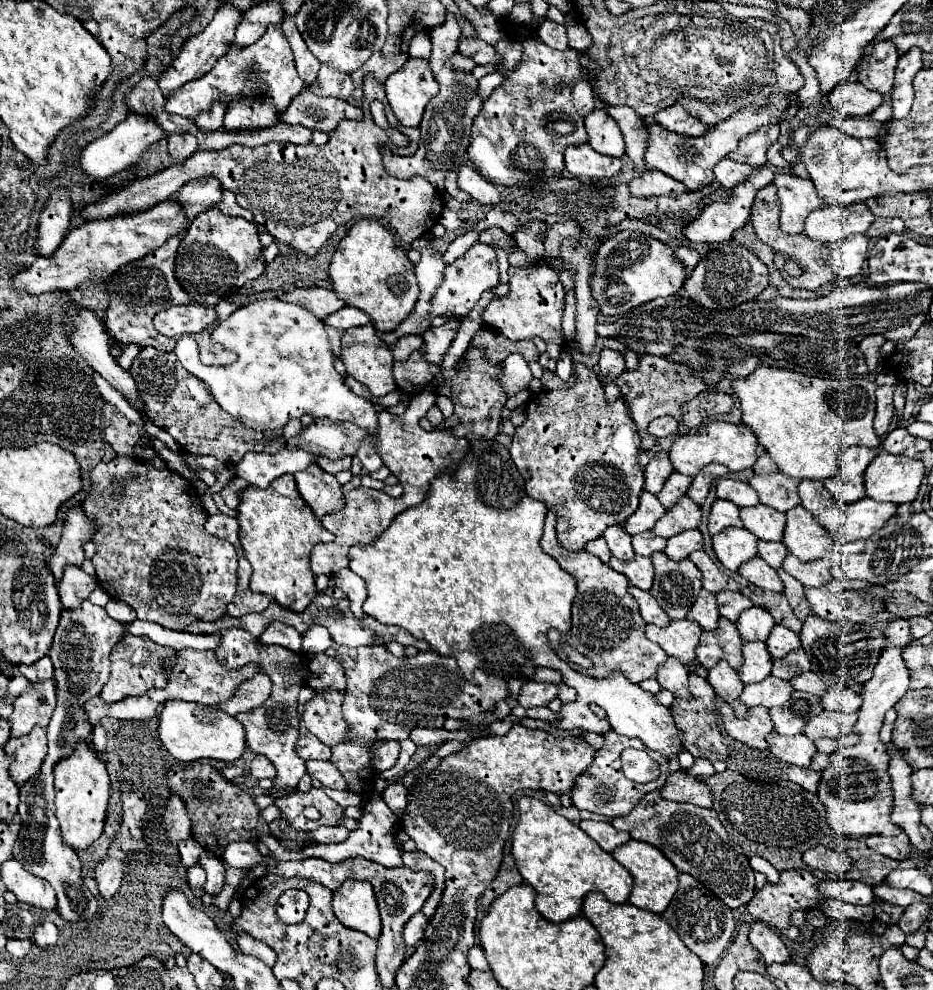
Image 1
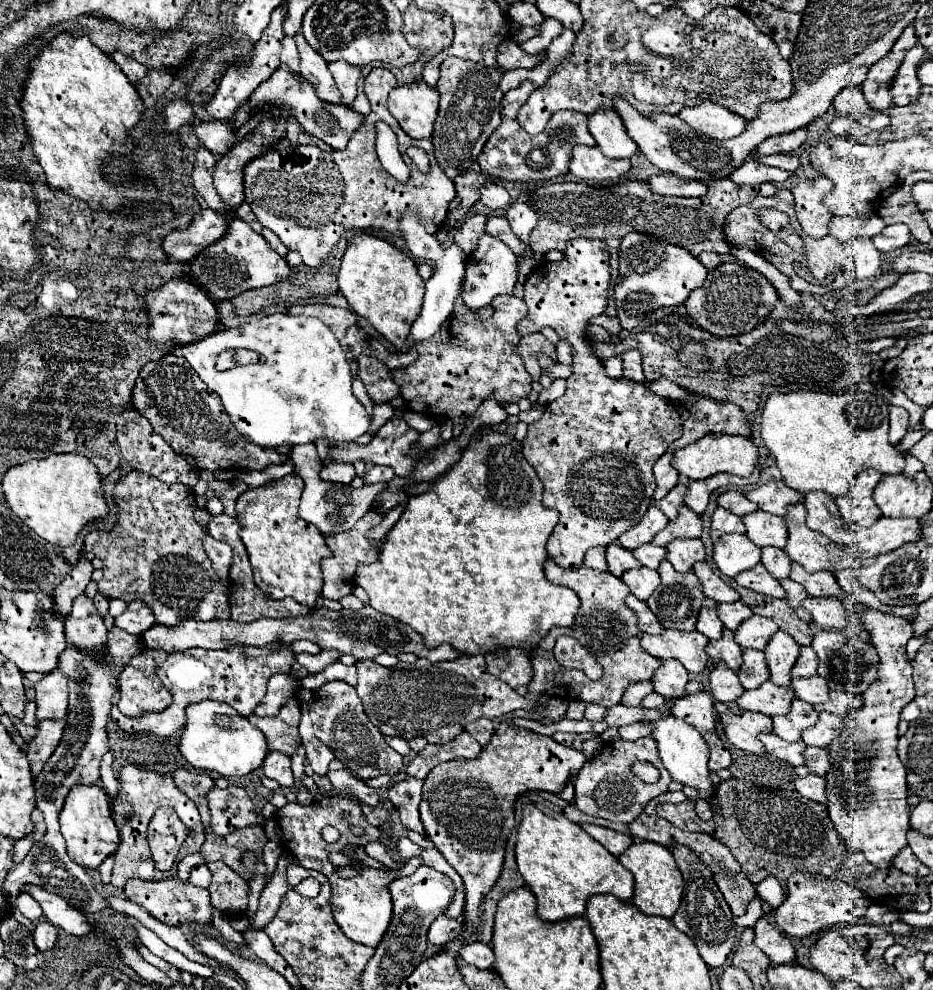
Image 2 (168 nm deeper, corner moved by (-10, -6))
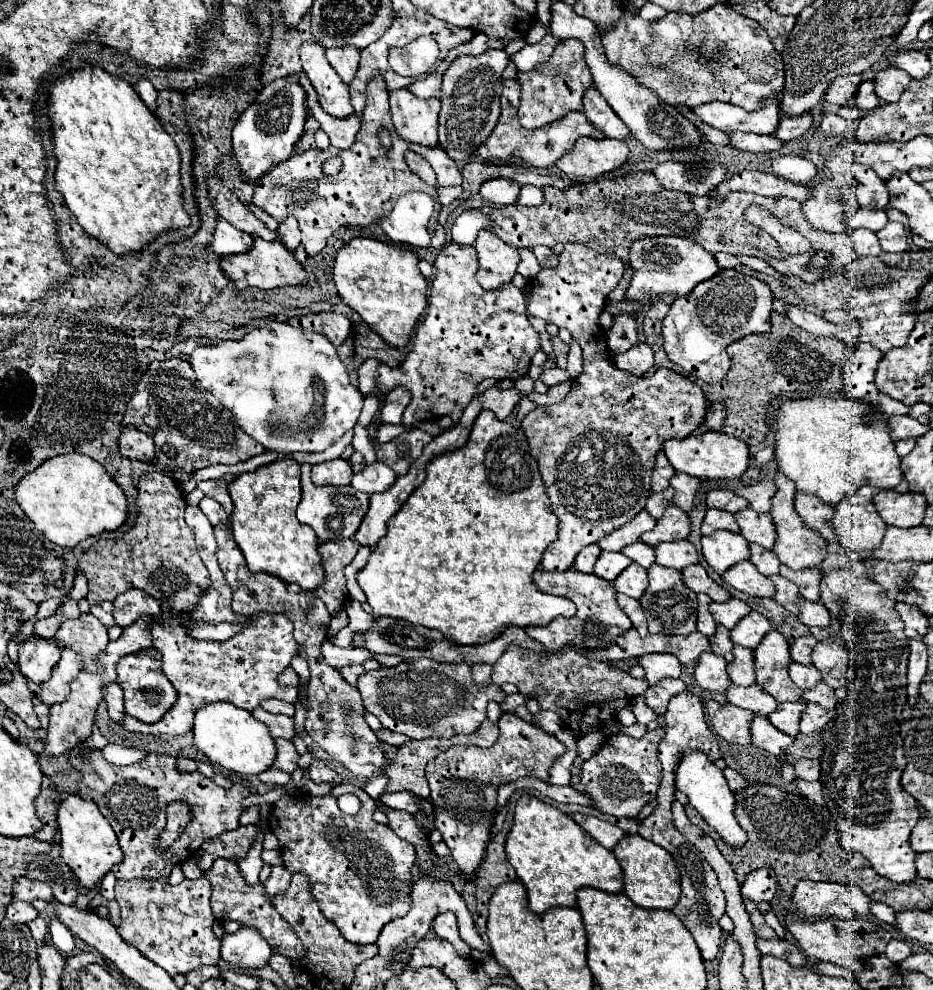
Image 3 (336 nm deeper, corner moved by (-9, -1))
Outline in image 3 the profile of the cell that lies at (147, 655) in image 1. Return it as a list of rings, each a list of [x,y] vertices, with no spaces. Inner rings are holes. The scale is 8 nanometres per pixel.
[[[152,648],[142,650],[138,654],[124,656],[116,666],[116,674],[118,674],[118,684],[124,690],[126,712],[130,716],[138,718],[140,722],[146,722],[146,724],[158,722],[178,700],[178,692],[174,690],[170,680],[162,674],[162,668],[160,668],[160,662],[158,662],[158,652],[152,650]]]

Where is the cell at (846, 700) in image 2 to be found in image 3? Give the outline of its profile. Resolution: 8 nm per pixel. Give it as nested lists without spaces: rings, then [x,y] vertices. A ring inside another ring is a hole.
[[[820,682],[818,686],[814,686],[812,690],[804,690],[802,698],[806,702],[816,702],[820,704],[822,708],[826,710],[832,710],[836,706],[836,696],[834,696],[834,690],[830,686],[826,686],[824,682]]]

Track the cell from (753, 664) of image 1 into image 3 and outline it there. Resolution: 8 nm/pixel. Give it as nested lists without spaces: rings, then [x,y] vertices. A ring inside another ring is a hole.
[[[734,646],[734,660],[728,664],[728,676],[736,686],[750,686],[756,682],[754,678],[754,654],[748,648]]]

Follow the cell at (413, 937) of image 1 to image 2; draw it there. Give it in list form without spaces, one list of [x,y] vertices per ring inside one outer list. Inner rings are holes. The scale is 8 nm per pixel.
[[[439,915],[431,927],[429,927],[429,933],[427,933],[427,941],[431,945],[437,945],[437,947],[443,947],[447,941],[455,939],[459,935],[459,929],[461,929],[461,923],[457,919],[449,919],[445,915]]]

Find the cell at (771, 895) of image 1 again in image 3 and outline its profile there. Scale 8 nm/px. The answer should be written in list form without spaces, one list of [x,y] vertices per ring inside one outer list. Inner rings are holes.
[[[800,880],[792,902],[806,918],[854,918],[868,914],[870,896],[858,884]]]

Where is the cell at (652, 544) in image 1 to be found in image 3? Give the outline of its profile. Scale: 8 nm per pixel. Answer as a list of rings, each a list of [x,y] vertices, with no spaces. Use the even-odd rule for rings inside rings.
[[[634,542],[634,544],[626,546],[626,548],[622,548],[622,554],[628,556],[632,562],[640,564],[642,568],[652,566],[654,560],[656,560],[656,556],[654,556],[654,548],[648,546],[648,544],[644,544],[644,542]]]

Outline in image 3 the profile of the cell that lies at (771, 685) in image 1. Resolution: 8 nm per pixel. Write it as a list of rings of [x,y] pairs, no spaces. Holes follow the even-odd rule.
[[[758,684],[740,688],[740,686],[730,686],[726,690],[726,700],[738,708],[750,710],[754,714],[764,714],[768,716],[770,712],[776,710],[776,700],[770,698],[770,694],[766,694]]]

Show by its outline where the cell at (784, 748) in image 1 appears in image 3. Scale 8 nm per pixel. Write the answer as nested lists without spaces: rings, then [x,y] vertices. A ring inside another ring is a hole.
[[[762,714],[754,716],[754,720],[750,722],[750,736],[752,736],[752,744],[758,748],[764,748],[766,752],[774,754],[774,756],[782,756],[786,754],[786,748],[794,742],[792,736],[780,732],[778,728],[774,728],[770,724],[770,720]]]

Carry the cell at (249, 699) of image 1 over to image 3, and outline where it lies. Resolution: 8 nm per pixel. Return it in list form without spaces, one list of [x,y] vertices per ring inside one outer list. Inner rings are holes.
[[[264,700],[262,702],[262,708],[270,714],[284,714],[284,716],[294,716],[294,704],[288,704],[284,700]]]

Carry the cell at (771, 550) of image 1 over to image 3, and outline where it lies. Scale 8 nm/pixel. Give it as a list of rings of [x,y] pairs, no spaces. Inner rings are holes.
[[[750,544],[750,562],[758,568],[760,574],[764,576],[772,576],[772,574],[778,574],[780,570],[780,562],[778,558],[774,556],[772,550],[766,550],[758,544]]]

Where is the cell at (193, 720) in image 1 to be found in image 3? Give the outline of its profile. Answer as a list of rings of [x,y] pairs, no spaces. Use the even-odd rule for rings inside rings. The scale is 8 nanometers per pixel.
[[[214,702],[196,712],[194,744],[214,764],[220,764],[226,770],[234,770],[240,774],[266,772],[272,768],[276,758],[276,746],[268,726],[258,722],[250,712],[228,702]]]

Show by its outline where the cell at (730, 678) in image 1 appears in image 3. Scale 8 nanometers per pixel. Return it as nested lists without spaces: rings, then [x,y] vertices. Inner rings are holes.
[[[702,654],[694,668],[696,682],[712,694],[712,698],[720,704],[726,702],[726,688],[732,684],[726,672],[726,660],[718,654]]]

